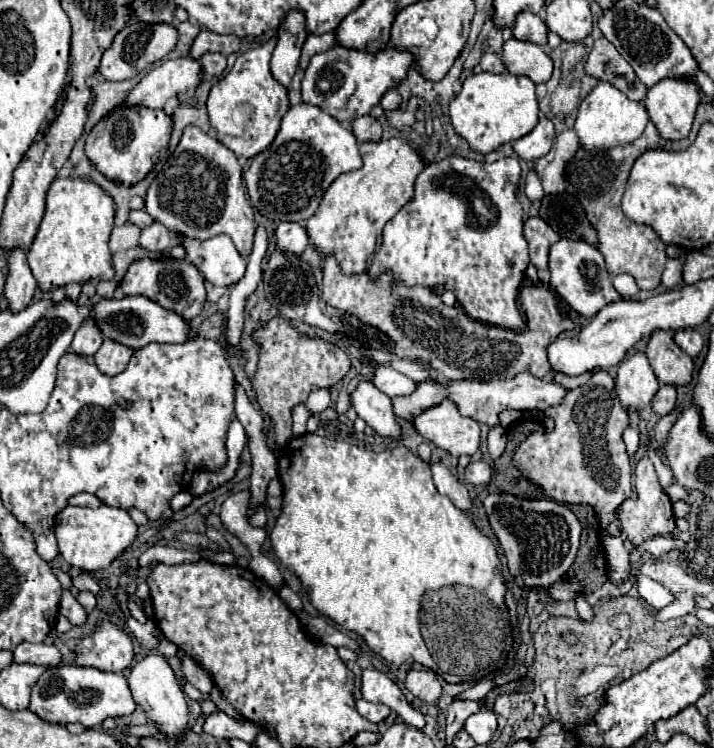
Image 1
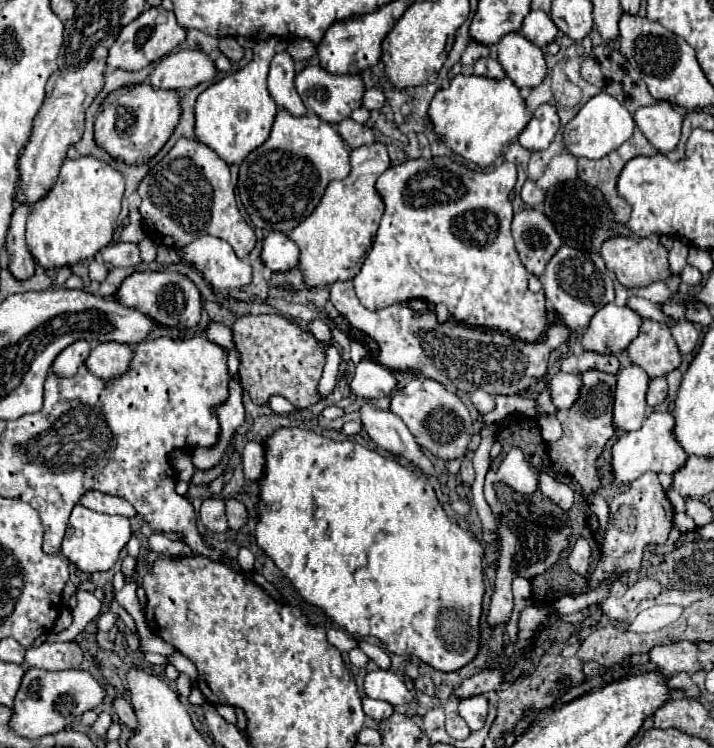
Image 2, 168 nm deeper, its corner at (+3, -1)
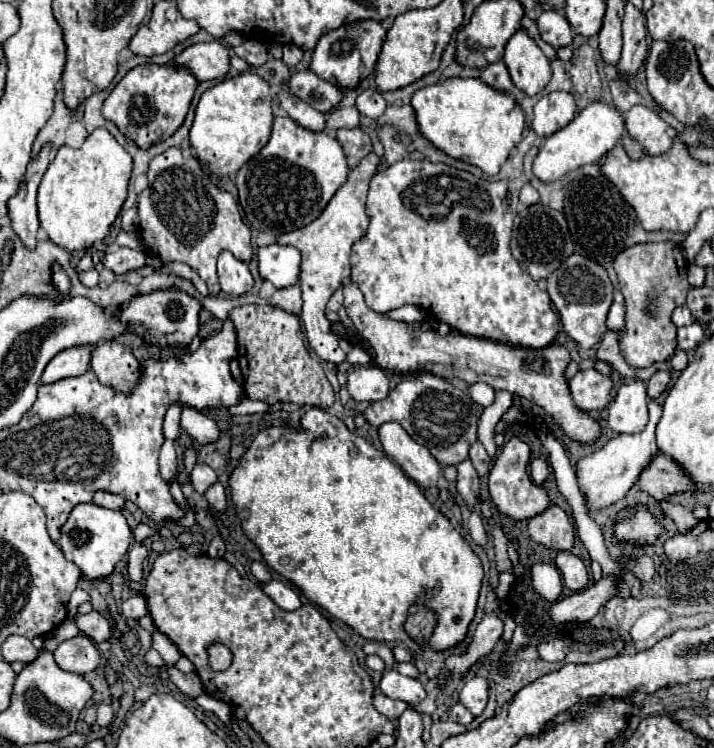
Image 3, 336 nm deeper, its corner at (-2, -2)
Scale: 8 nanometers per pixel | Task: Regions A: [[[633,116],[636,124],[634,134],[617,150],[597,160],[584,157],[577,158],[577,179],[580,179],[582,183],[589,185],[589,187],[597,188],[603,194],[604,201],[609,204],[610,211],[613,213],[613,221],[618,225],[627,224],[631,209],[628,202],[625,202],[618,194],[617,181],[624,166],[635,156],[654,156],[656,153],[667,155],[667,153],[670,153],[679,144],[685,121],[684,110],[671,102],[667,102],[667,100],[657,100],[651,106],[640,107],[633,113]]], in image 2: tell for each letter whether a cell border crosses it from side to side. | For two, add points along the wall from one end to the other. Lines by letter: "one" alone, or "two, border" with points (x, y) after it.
A: two, border (636, 129), (642, 133), (657, 152)

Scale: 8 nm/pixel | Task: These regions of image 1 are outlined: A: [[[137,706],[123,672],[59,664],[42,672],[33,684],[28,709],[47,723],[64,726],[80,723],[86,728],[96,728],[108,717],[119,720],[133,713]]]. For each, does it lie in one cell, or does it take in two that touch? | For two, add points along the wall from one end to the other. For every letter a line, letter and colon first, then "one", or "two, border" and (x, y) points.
A: one

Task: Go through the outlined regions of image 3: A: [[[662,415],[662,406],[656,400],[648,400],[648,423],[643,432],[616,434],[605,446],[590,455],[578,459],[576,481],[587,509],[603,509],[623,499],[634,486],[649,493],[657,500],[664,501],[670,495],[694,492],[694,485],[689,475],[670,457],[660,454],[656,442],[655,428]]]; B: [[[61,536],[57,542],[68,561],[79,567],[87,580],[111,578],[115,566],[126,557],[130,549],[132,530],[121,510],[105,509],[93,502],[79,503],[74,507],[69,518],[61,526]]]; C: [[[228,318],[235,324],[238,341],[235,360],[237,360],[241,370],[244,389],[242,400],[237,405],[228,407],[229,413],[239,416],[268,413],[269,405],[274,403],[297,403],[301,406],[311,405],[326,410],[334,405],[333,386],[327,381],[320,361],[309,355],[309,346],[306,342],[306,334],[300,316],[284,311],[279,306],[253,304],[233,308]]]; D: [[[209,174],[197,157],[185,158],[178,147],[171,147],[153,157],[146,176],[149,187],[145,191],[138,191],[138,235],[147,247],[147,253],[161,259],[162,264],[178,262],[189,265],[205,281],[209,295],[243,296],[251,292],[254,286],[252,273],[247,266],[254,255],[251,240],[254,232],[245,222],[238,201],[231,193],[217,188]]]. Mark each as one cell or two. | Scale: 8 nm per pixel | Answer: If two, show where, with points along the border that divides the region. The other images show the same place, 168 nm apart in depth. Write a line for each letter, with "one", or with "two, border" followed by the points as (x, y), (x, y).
A: two, border (659, 454), (655, 454), (650, 459), (646, 467), (638, 475), (634, 483), (635, 485)
B: one
C: two, border (243, 396), (246, 395), (250, 398), (263, 400), (268, 405)
D: two, border (247, 264), (228, 250), (223, 250), (218, 255), (215, 272), (222, 293)

